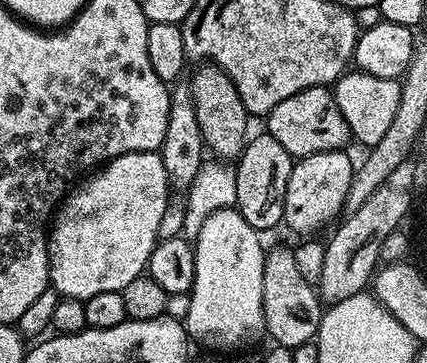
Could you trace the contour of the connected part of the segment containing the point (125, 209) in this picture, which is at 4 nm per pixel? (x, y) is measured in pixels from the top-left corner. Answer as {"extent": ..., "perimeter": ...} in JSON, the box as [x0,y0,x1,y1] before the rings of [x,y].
{"extent":[46,150,171,300],"perimeter":[[[149,150],[148,152],[134,152],[132,154],[125,154],[119,158],[114,158],[111,162],[105,163],[101,168],[95,169],[77,188],[71,189],[53,215],[52,225],[48,230],[46,251],[48,252],[48,260],[50,261],[50,286],[55,293],[63,299],[85,300],[92,296],[100,296],[100,292],[121,292],[130,281],[136,280],[136,276],[143,274],[147,269],[150,254],[153,252],[154,246],[159,242],[158,230],[162,227],[161,221],[164,219],[164,212],[170,202],[170,197],[168,196],[171,195],[171,192],[170,181],[164,172],[162,155],[153,150]]]}

